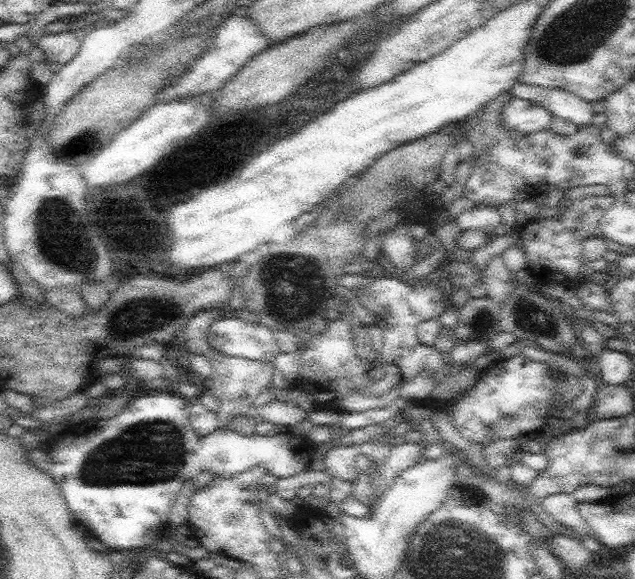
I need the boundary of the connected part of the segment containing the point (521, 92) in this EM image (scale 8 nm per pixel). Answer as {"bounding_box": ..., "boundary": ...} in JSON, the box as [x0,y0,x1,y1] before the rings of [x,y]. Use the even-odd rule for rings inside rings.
{"bounding_box":[509,83,595,128],"boundary":[[[516,83],[509,93],[513,97],[532,100],[542,105],[556,118],[572,122],[575,128],[590,124],[595,115],[593,104],[561,88],[542,88],[535,84]]]}

